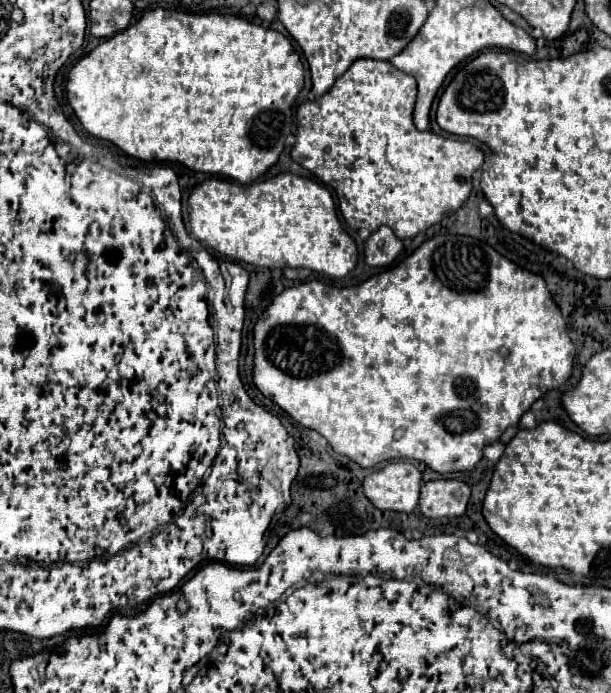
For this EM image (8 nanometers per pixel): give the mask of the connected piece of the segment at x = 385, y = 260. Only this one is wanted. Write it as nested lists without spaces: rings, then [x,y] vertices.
[[[380,226],[364,246],[364,260],[370,266],[390,266],[400,252],[404,250],[404,244],[396,238],[396,234],[388,226]]]

